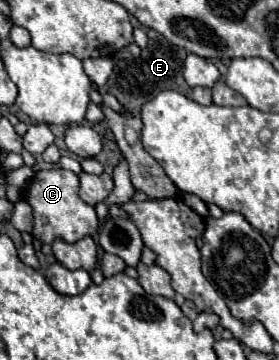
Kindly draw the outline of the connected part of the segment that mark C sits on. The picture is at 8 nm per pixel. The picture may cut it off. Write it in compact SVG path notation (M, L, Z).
M51 168L35 172L23 192L23 200L33 208L33 236L43 244L53 244L57 238L73 244L97 232L99 220L95 208L79 198L79 176L71 170Z

